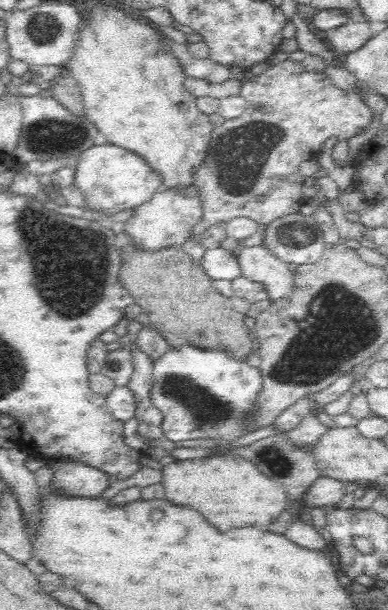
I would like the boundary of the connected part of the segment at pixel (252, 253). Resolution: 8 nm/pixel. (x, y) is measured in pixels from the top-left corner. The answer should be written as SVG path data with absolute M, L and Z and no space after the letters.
M264 245L241 247L236 254L240 274L267 289L269 300L285 298L294 285L294 272Z

